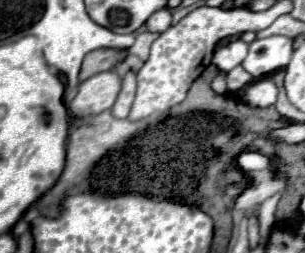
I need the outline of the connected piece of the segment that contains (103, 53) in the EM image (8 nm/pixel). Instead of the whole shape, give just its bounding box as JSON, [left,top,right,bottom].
[79,50,123,80]

